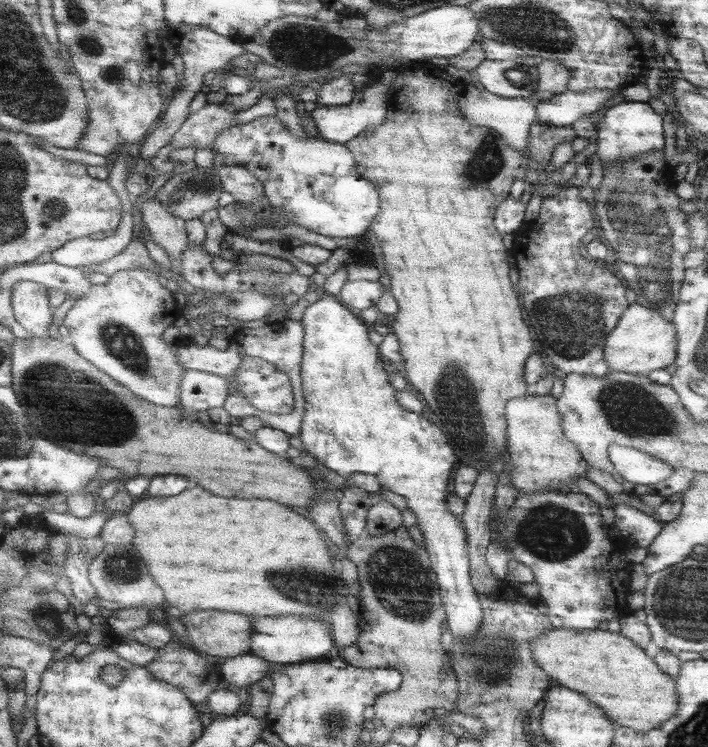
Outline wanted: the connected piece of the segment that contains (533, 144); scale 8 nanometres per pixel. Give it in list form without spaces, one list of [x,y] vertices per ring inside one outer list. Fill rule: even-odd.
[[[535,122],[531,128],[529,152],[531,152],[533,160],[537,160],[541,166],[549,166],[557,146],[561,148],[563,144],[571,144],[575,138],[579,138],[579,134],[577,134],[577,130],[573,130],[573,126],[551,130],[551,128]]]

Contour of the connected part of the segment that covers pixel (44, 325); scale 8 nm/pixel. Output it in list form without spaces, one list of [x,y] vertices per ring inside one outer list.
[[[21,280],[13,286],[13,312],[17,324],[31,338],[49,338],[55,310],[51,308],[47,286],[41,280]]]

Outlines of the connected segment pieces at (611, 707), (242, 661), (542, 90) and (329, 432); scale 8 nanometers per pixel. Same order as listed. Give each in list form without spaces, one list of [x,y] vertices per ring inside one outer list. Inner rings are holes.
[[[553,628],[533,642],[533,658],[537,658],[537,664],[555,684],[585,694],[585,698],[601,706],[601,710],[605,710],[617,726],[629,726],[631,730],[655,730],[677,710],[673,694],[673,686],[677,684],[655,668],[655,658],[649,658],[641,646],[623,634],[613,634],[605,628]]]
[[[247,654],[241,658],[227,660],[221,666],[221,678],[225,686],[237,686],[241,688],[251,688],[251,684],[261,682],[265,676],[271,676],[271,666],[259,656]]]
[[[543,60],[539,70],[541,70],[541,84],[539,84],[537,96],[531,98],[533,102],[551,100],[553,96],[561,96],[571,90],[569,82],[573,78],[573,70],[567,64],[557,60]]]
[[[321,292],[321,300],[305,310],[303,316],[305,328],[305,362],[301,368],[303,392],[307,400],[307,412],[303,418],[303,430],[299,434],[301,446],[309,452],[319,464],[335,470],[339,476],[349,480],[353,474],[375,474],[381,480],[383,490],[401,494],[409,510],[419,518],[419,528],[425,534],[425,548],[429,550],[433,572],[437,572],[437,582],[441,588],[441,598],[449,616],[449,630],[461,646],[471,646],[477,642],[483,622],[485,622],[485,604],[481,604],[481,594],[473,586],[471,558],[469,558],[469,536],[463,526],[463,520],[449,512],[449,480],[453,464],[457,462],[457,450],[443,428],[433,424],[423,414],[415,414],[403,408],[397,402],[397,390],[389,382],[389,374],[379,360],[383,360],[379,348],[371,340],[371,328],[363,318],[355,316],[351,308]]]

